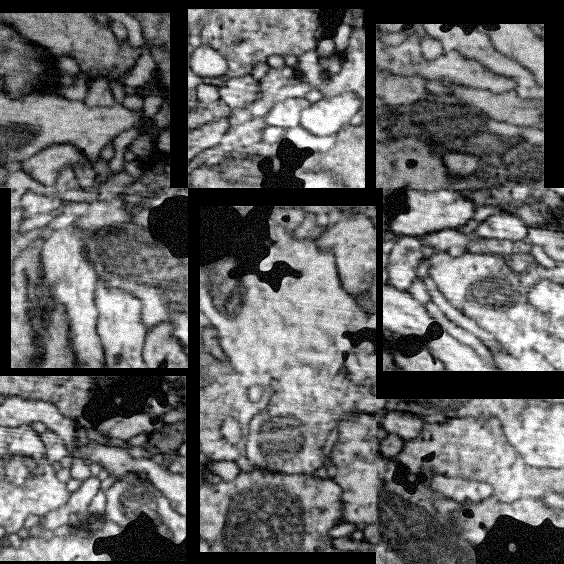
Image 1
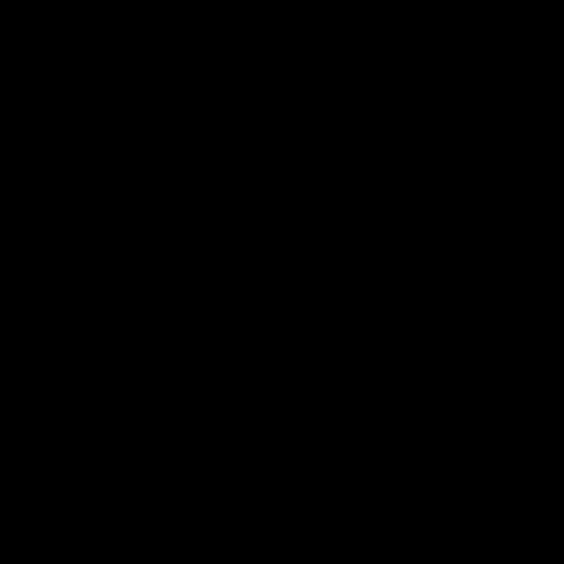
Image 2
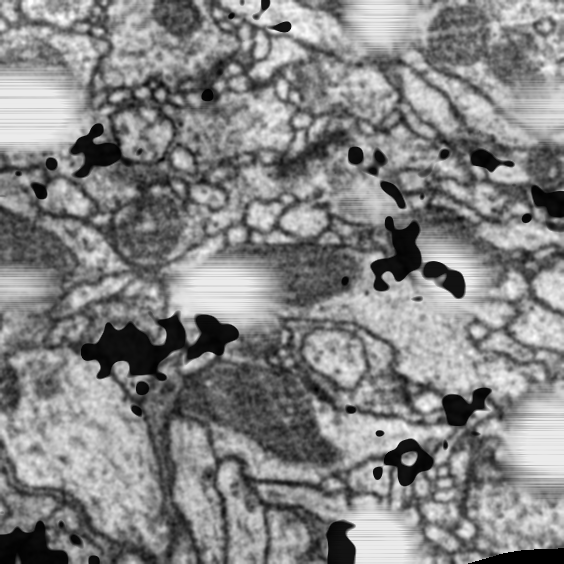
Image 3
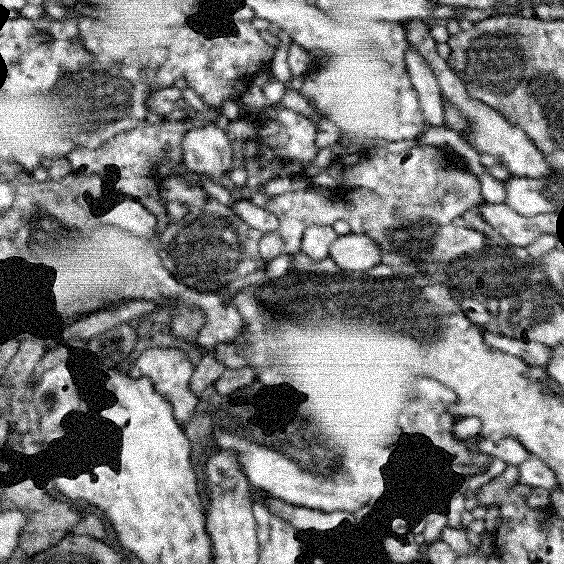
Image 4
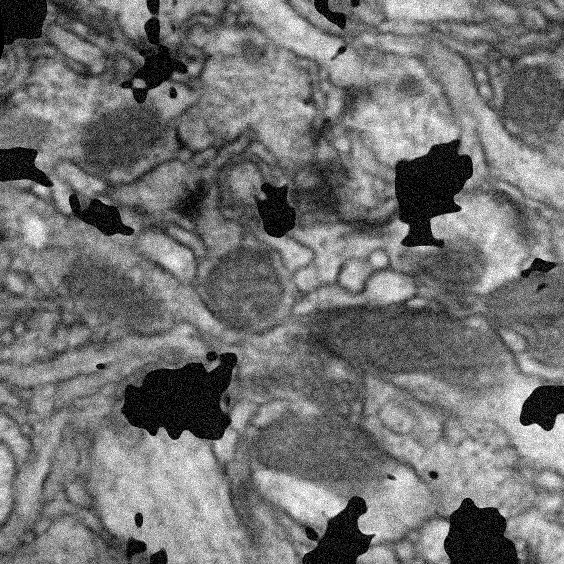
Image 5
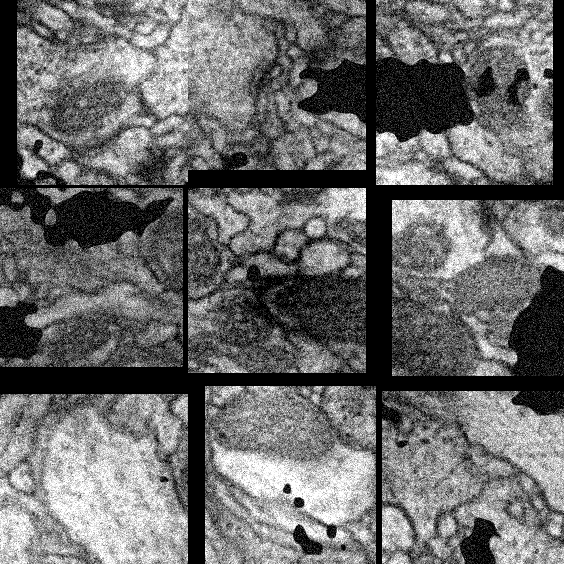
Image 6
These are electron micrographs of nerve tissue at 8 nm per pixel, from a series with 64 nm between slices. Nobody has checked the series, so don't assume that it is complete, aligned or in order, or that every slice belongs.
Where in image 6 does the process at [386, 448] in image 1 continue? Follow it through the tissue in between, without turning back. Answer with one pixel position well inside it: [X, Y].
[70, 172]

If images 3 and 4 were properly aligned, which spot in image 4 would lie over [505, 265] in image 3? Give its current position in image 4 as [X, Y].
[556, 310]

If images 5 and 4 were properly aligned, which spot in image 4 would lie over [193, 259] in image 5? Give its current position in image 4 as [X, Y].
[156, 224]

